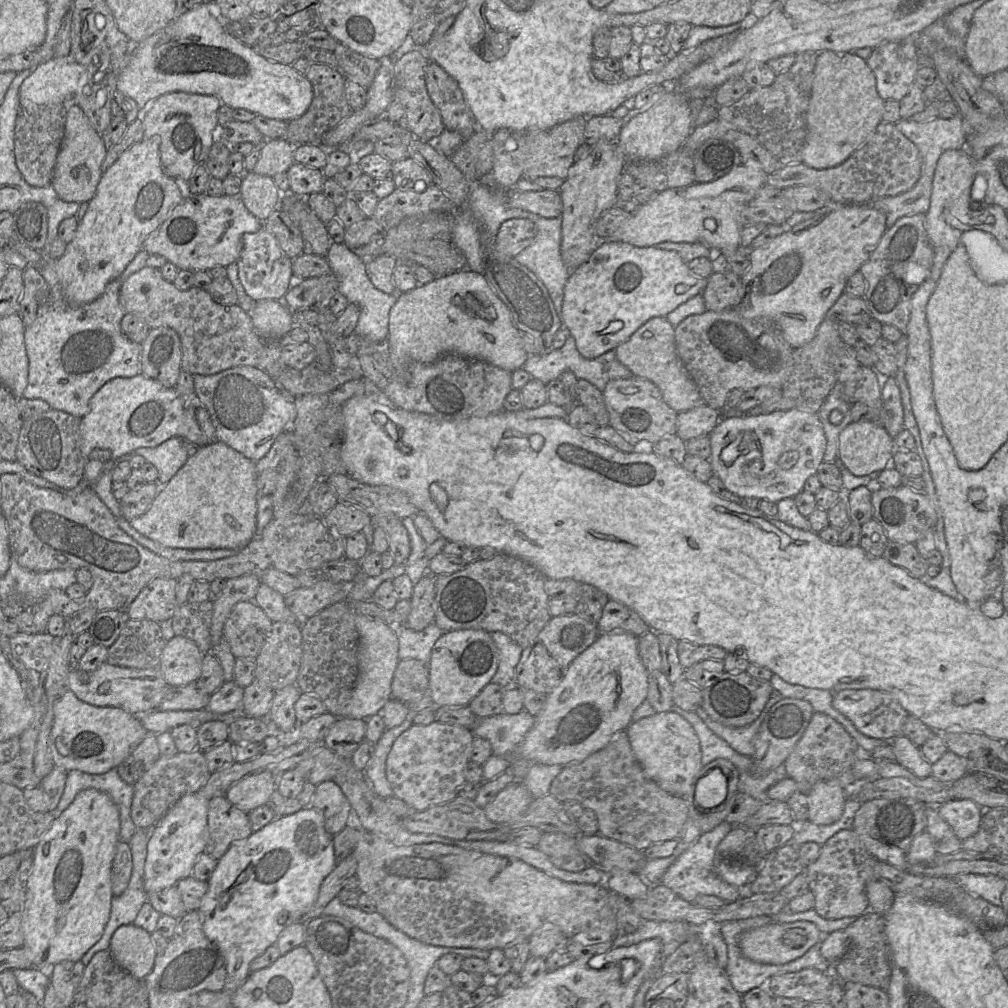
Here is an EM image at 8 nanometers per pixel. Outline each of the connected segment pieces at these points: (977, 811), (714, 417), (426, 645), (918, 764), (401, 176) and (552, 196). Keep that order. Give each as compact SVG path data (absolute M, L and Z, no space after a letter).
M954 799L937 806L940 816L954 834L964 841L979 829L984 809L970 799Z
M702 404L678 413L676 434L685 442L703 435L710 435L721 419L722 412Z
M434 622L421 631L406 628L403 624L393 630L398 637L399 660L416 659L429 665L433 645L442 636L442 631Z
M899 735L890 741L894 753L894 760L910 770L915 776L925 778L931 775L932 764L921 754L919 747L908 738Z
M412 158L392 162L391 176L396 188L412 189L420 193L432 184L428 171Z
M558 190L537 192L512 191L507 199L511 207L519 208L543 218L557 218L562 214L562 199Z

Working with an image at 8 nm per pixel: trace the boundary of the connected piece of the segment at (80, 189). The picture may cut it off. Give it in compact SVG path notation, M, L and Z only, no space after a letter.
M76 103L70 106L51 183L58 196L66 202L90 202L100 182L107 151L101 134L93 127L81 107Z

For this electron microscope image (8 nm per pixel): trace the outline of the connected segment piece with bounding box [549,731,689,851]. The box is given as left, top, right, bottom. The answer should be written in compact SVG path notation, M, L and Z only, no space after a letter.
M626 731L580 762L568 764L553 780L549 795L557 801L577 801L595 813L598 835L643 851L652 844L678 840L689 817L685 798L669 794L643 774Z

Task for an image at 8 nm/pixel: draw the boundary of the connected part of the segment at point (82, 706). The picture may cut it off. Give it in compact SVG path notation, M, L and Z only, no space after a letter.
M67 690L54 705L49 751L55 767L103 774L129 757L147 732L137 716L118 707L88 704Z

